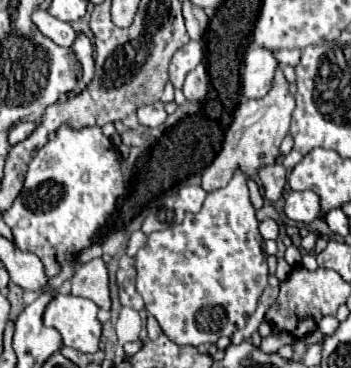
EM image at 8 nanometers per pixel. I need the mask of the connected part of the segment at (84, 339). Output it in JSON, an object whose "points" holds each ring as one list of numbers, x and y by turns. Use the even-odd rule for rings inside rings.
{"points":[[58,294,44,312,44,324,60,332,66,346,78,352,96,352,102,336,98,306,88,298]]}

